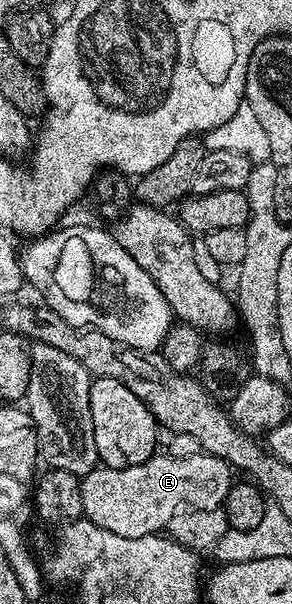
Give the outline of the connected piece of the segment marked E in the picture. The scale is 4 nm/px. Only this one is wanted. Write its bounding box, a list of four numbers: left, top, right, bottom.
[81,452,233,538]

